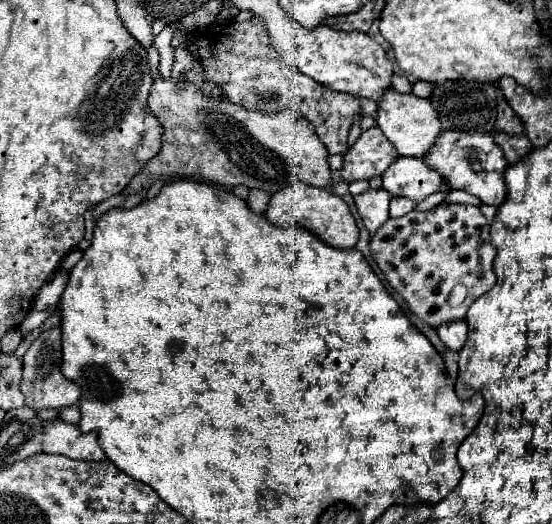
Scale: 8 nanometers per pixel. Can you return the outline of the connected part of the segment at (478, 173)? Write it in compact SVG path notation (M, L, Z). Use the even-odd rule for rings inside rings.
M445 131L439 139L433 151L429 151L423 161L433 167L441 177L447 181L447 185L453 185L453 189L463 189L467 193L473 193L483 203L499 207L507 197L507 185L505 185L505 171L507 161L503 155L503 149L493 141L491 135L483 133L461 133L461 131Z

